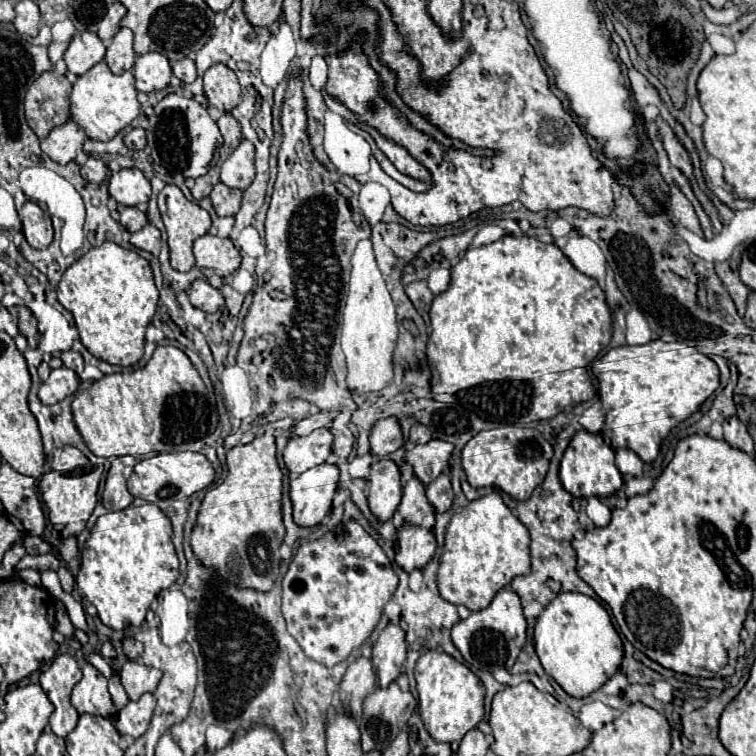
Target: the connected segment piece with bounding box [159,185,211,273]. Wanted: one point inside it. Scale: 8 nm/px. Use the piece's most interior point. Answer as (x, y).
(184, 220)

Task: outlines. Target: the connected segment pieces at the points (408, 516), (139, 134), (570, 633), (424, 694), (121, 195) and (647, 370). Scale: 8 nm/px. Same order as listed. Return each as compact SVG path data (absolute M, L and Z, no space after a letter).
M413 477L403 489L403 499L401 499L401 505L397 511L405 523L419 525L421 517L425 515L425 509L431 509L429 501L425 497L425 487L421 485L421 481L417 477Z
M131 129L125 135L125 145L129 149L135 149L135 151L145 149L145 145L147 145L147 141L145 141L145 129Z
M559 593L537 617L535 651L549 677L571 697L587 697L613 677L623 659L623 643L607 609L581 593Z
M425 651L415 665L415 681L419 693L419 713L433 741L461 741L465 733L475 729L477 723L483 719L485 689L481 679L445 651Z
M121 169L109 177L109 195L119 205L137 207L139 203L149 201L151 185L139 169Z
M657 339L637 347L623 345L609 349L603 357L593 361L591 371L599 379L599 397L607 415L601 432L604 441L607 437L615 449L633 449L647 463L659 455L661 441L667 433L693 415L719 387L717 365L695 347L677 341L665 343Z

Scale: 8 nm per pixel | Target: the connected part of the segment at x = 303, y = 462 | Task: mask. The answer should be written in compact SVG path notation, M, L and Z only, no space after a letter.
M317 429L305 437L291 437L283 451L289 473L301 475L311 467L325 463L325 459L331 455L331 443L333 435L329 429Z

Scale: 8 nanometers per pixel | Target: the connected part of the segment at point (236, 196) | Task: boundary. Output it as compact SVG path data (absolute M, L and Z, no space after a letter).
M217 183L211 191L211 203L213 209L217 211L219 217L227 217L227 215L235 215L241 207L241 191L239 189L231 189L223 183Z

